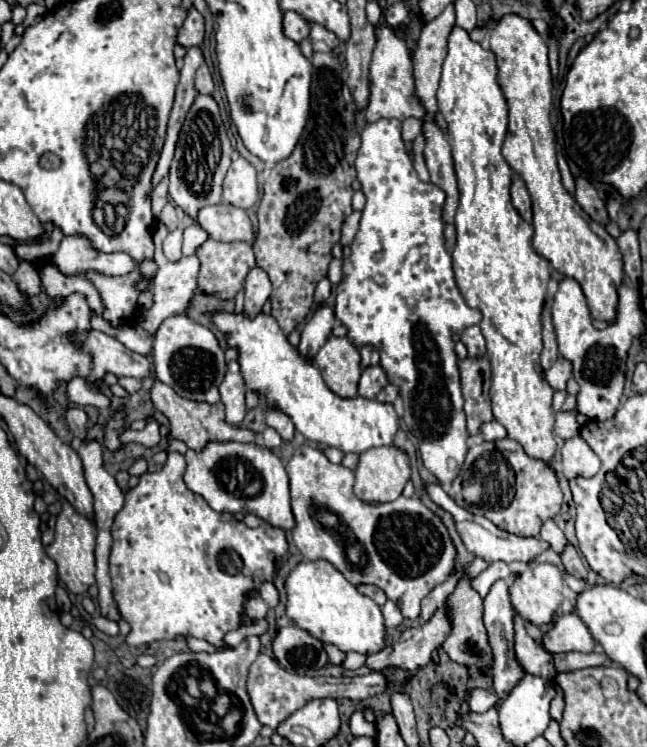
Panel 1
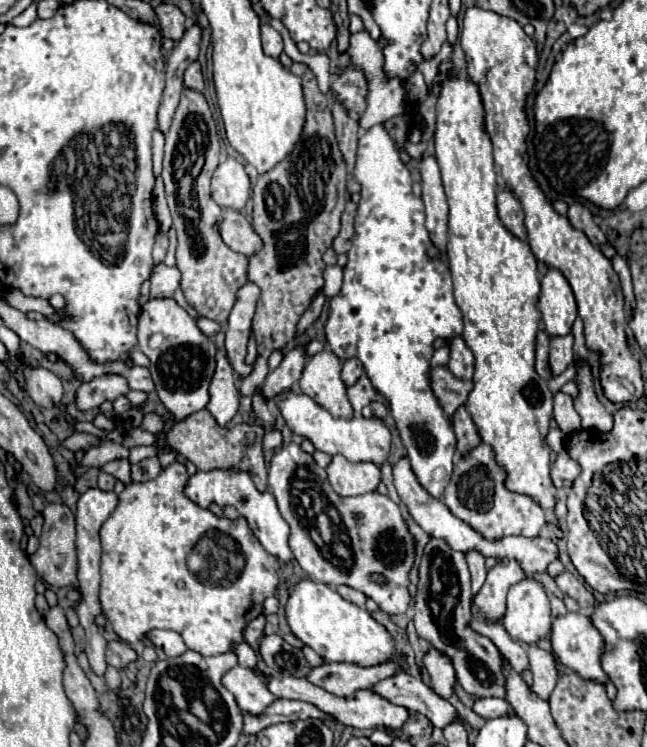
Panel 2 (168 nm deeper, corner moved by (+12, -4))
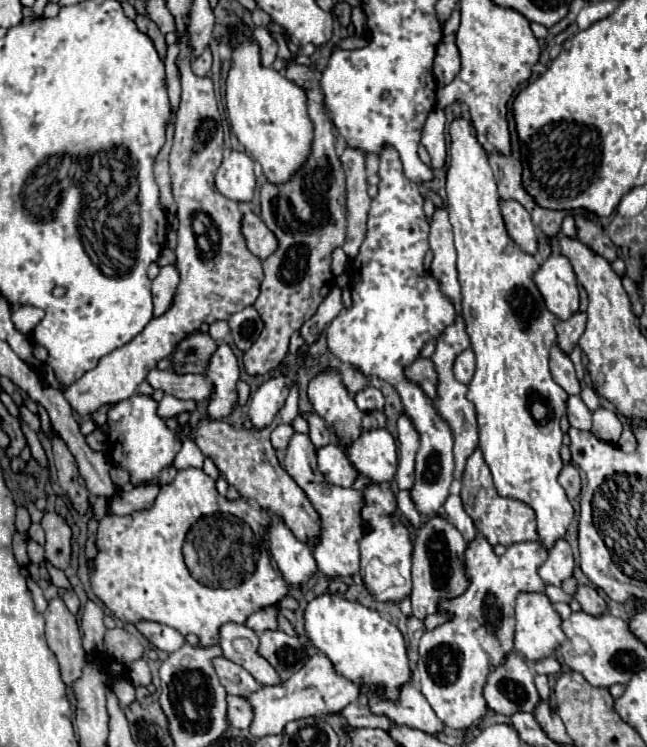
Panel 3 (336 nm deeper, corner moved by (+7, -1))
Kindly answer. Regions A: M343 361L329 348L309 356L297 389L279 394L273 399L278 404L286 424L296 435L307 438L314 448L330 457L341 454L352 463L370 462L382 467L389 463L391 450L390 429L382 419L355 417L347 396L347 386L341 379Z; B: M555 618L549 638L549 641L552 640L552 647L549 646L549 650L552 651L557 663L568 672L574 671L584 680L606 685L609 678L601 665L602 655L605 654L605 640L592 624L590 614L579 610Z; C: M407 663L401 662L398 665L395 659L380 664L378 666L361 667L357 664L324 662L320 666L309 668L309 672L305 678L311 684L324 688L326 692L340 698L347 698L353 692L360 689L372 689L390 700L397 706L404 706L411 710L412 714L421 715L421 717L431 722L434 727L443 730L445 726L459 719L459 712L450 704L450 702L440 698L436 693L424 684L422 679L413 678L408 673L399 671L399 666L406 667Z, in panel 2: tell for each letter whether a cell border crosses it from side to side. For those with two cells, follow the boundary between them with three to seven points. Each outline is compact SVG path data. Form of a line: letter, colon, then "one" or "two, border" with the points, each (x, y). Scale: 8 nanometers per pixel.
A: two, border (296, 389), (314, 399), (337, 418), (354, 417)
B: one
C: two, border (399, 672), (377, 681), (371, 688)

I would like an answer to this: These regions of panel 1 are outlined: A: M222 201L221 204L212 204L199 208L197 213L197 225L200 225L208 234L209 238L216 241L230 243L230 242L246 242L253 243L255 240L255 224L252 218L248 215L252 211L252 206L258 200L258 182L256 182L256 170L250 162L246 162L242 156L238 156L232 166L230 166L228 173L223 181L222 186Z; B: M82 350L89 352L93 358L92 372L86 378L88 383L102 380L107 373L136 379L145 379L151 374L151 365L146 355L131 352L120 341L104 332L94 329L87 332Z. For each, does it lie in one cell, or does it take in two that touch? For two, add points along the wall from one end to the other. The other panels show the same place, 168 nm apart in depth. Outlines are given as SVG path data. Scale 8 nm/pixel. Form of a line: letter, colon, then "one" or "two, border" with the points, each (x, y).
A: two, border (223, 203), (231, 203), (249, 212)
B: one

